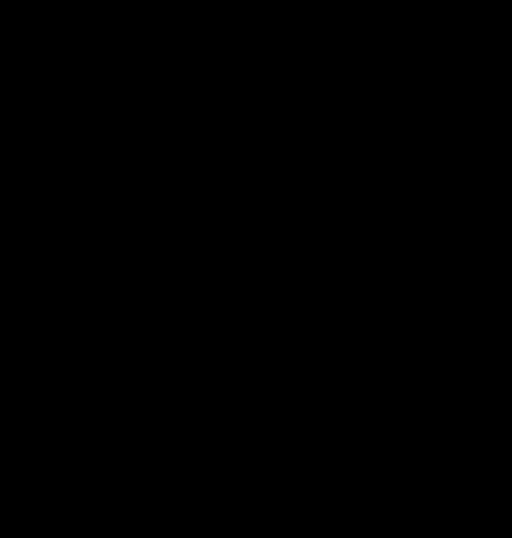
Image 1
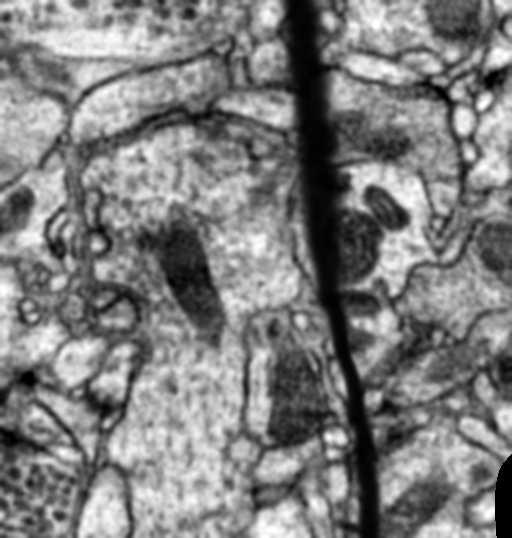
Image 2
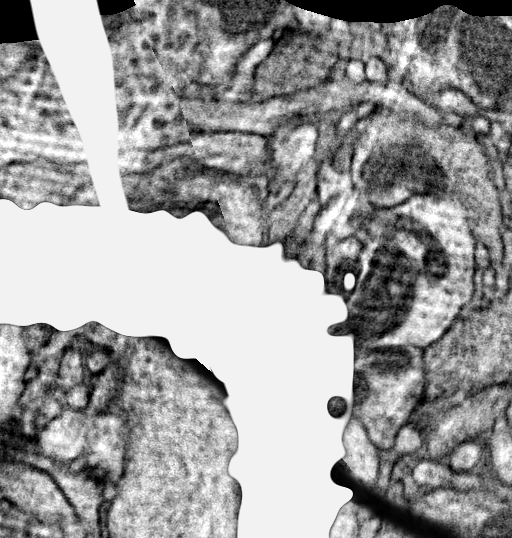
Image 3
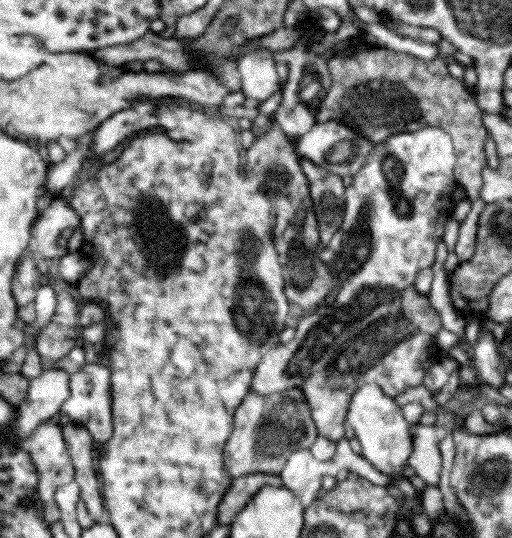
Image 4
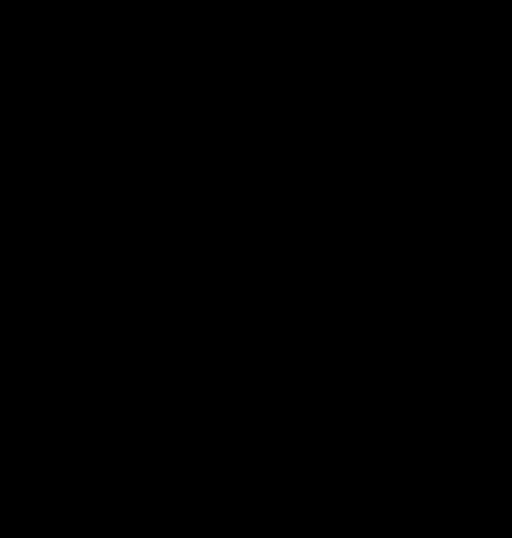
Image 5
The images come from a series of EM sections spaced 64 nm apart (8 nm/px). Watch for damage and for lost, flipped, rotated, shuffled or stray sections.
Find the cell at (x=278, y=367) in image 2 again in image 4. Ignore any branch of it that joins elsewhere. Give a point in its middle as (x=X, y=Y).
(x=267, y=429)

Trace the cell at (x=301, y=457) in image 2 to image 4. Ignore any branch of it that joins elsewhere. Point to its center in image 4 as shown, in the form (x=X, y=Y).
(x=240, y=492)

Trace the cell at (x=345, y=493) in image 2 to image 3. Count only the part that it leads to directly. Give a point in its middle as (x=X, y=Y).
(x=371, y=528)

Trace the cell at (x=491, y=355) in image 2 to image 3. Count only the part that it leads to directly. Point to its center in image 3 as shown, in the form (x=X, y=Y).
(x=476, y=415)

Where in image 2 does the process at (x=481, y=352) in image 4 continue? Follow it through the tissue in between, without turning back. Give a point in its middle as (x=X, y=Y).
(x=508, y=418)

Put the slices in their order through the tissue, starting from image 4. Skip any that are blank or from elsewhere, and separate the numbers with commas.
4, 3, 2

